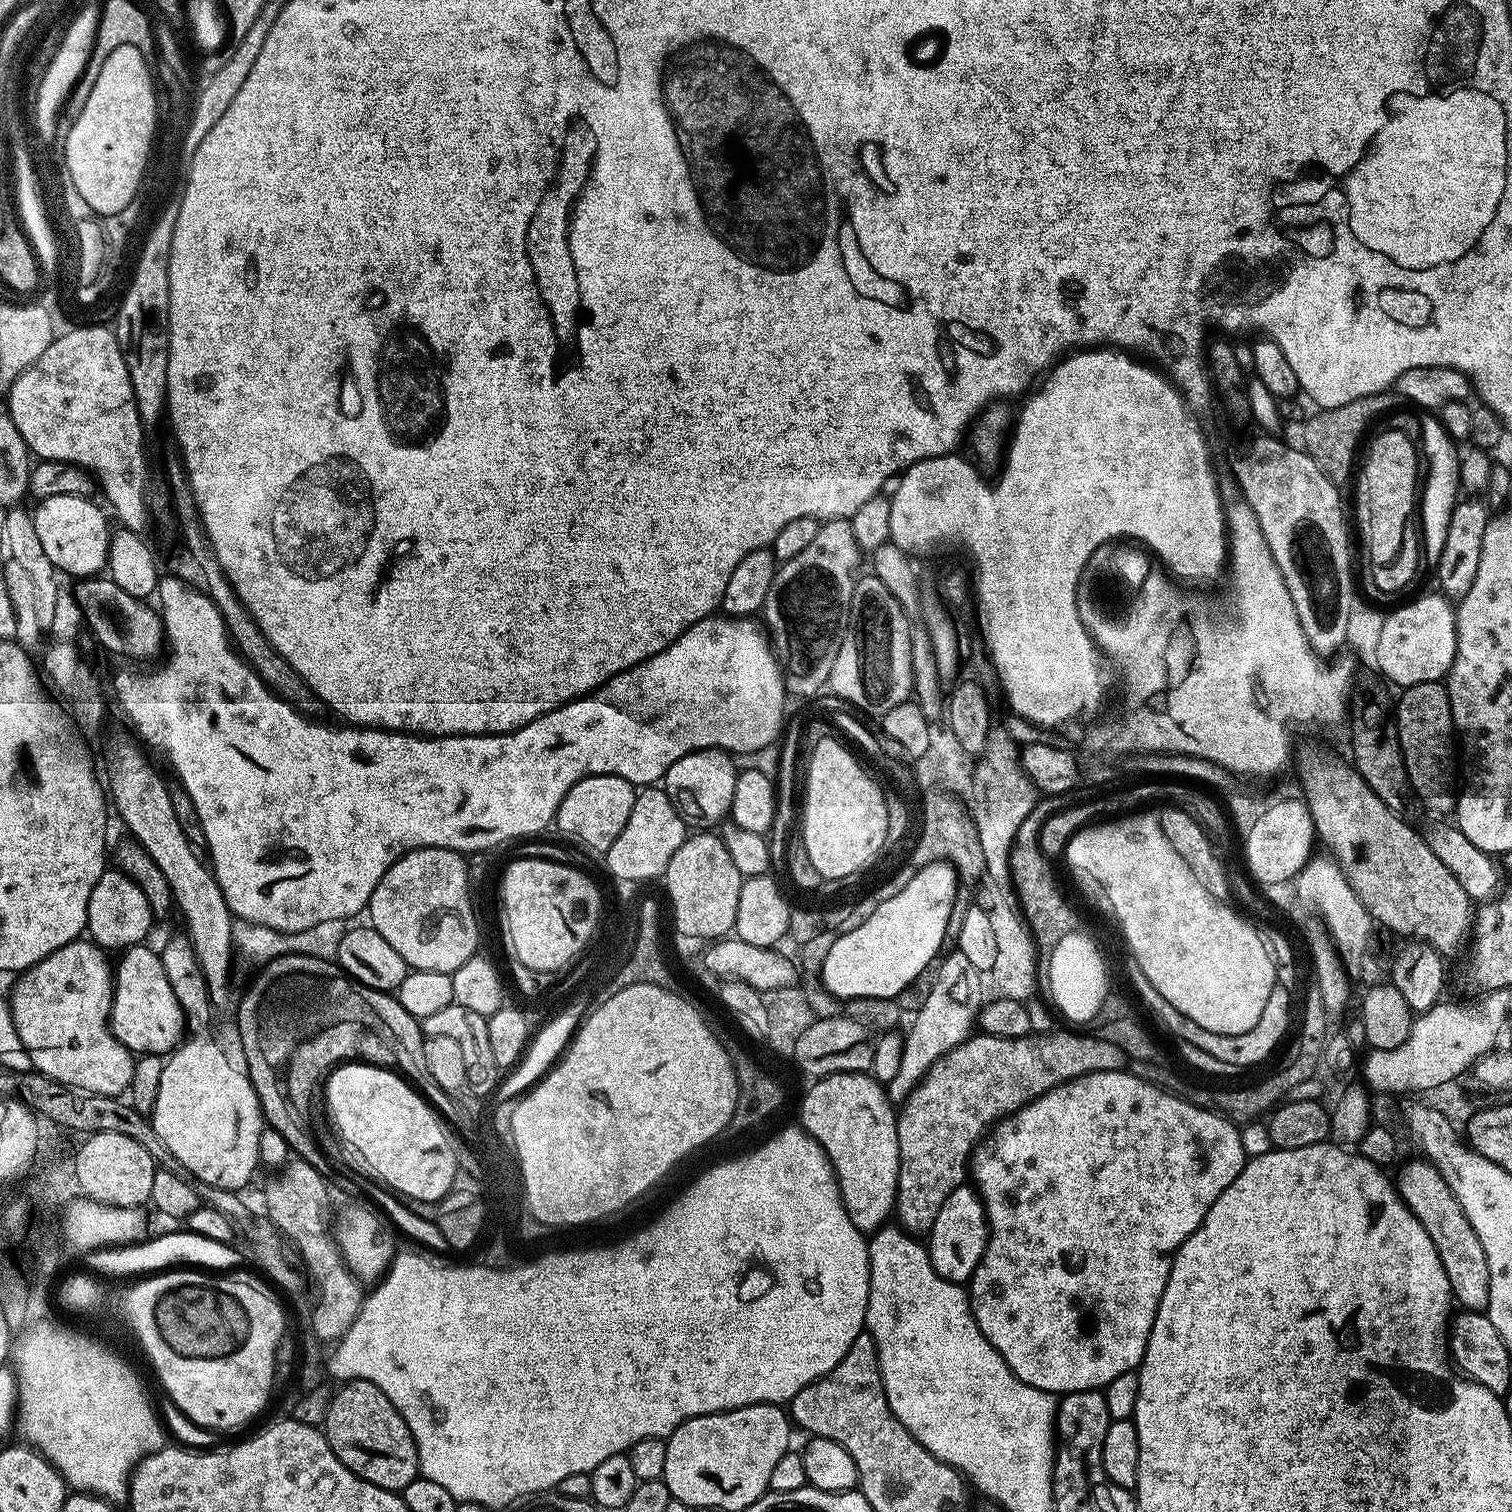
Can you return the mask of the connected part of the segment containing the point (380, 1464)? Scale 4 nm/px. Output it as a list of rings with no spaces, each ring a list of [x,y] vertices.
[[[349,1380],[340,1389],[337,1387],[322,1431],[342,1466],[358,1474],[358,1478],[397,1494],[403,1493],[404,1488],[417,1479],[420,1463],[414,1438],[402,1414],[398,1414],[390,1398],[386,1398],[374,1382]]]

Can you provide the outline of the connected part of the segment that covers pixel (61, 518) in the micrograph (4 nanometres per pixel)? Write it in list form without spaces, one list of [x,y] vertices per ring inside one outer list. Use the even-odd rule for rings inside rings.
[[[76,495],[45,496],[37,503],[40,505],[36,512],[31,513],[38,542],[42,542],[42,550],[46,550],[46,558],[50,558],[53,568],[61,573],[92,578],[105,571],[110,527],[103,510],[92,502]]]

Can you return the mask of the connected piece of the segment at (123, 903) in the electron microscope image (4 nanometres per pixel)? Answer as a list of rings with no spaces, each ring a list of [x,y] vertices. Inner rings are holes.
[[[105,870],[90,894],[87,935],[105,950],[127,950],[147,941],[144,939],[152,928],[152,921],[152,907],[140,887],[118,870]]]

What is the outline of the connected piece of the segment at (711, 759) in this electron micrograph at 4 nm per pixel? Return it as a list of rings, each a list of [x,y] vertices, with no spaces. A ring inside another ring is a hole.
[[[702,748],[678,758],[678,762],[666,770],[662,781],[664,791],[691,823],[693,820],[700,824],[696,826],[712,826],[708,824],[716,824],[731,813],[738,775],[738,767],[732,760],[735,759],[721,749]]]

